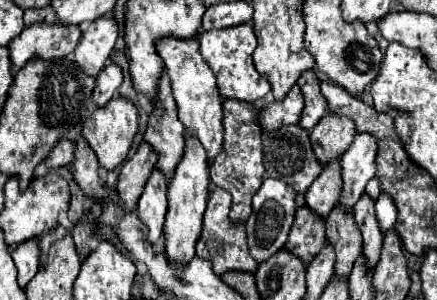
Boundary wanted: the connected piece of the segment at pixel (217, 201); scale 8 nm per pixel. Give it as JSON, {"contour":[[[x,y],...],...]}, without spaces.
{"contour":[[[215,188],[209,196],[209,204],[207,204],[207,210],[205,210],[203,232],[201,232],[201,238],[197,242],[197,256],[209,260],[213,264],[213,272],[219,274],[219,276],[229,272],[229,270],[239,270],[239,272],[251,272],[253,274],[259,264],[249,254],[245,222],[233,222],[227,214],[229,210],[231,210],[231,194],[221,190],[221,188]]]}

